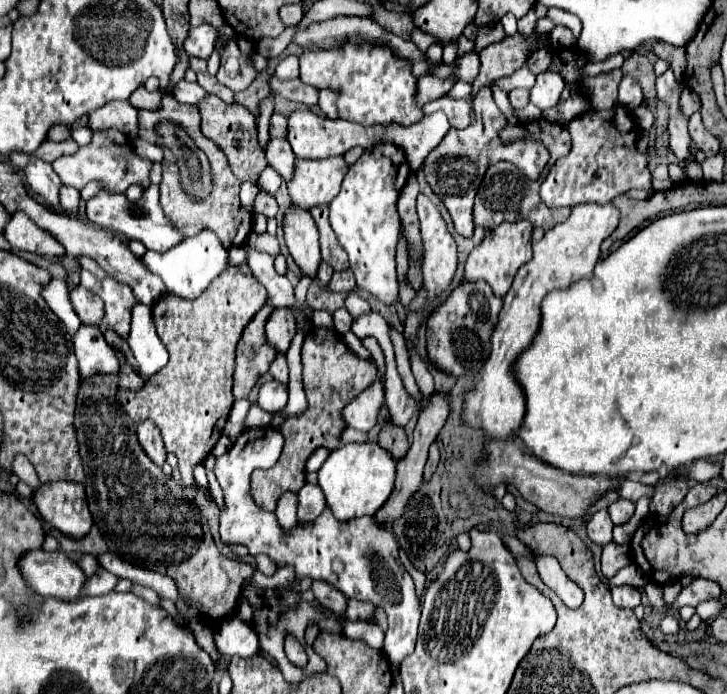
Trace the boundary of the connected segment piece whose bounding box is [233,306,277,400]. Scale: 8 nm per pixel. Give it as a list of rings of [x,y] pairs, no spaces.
[[[263,306],[255,318],[247,324],[237,344],[237,368],[233,374],[233,396],[235,400],[247,398],[257,380],[269,370],[277,356],[277,350],[269,346],[265,338],[265,320],[269,318],[271,306]]]

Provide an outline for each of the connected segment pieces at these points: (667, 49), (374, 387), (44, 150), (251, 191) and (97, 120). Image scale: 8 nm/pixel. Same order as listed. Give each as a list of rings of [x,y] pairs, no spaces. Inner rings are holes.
[[[655,42],[653,44],[653,52],[671,64],[671,70],[675,72],[677,78],[683,76],[685,72],[685,66],[687,66],[687,60],[685,60],[685,48],[677,48],[677,46],[671,46],[671,44],[665,44],[665,42]]]
[[[379,372],[375,382],[361,392],[345,410],[343,418],[349,422],[347,426],[369,432],[377,424],[377,414],[385,404],[385,390],[383,390],[383,374]]]
[[[47,138],[47,140],[33,152],[33,156],[35,156],[35,158],[41,158],[41,160],[45,160],[45,162],[53,162],[53,160],[65,156],[65,154],[75,154],[77,150],[79,150],[79,146],[77,146],[77,142],[73,142],[71,138],[67,138],[67,140],[63,140],[63,142],[53,142],[53,140]]]
[[[243,182],[241,184],[241,204],[247,208],[253,208],[253,200],[255,200],[257,192],[259,192],[259,188],[255,182]]]
[[[113,100],[105,106],[101,106],[99,110],[95,110],[93,114],[89,114],[87,120],[91,130],[105,130],[105,128],[117,128],[123,134],[137,138],[137,110],[129,104],[129,102],[121,102],[121,100]]]

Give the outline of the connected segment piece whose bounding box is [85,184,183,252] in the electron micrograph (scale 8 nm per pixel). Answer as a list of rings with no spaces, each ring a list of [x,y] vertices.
[[[151,184],[149,190],[135,204],[127,202],[125,194],[97,192],[91,200],[85,202],[85,214],[87,214],[89,222],[93,222],[105,230],[115,230],[117,234],[125,236],[127,240],[139,240],[145,244],[147,250],[153,250],[153,252],[165,252],[183,242],[183,232],[179,232],[173,226],[173,222],[165,216],[163,208],[159,204],[159,186],[155,186],[155,184]]]

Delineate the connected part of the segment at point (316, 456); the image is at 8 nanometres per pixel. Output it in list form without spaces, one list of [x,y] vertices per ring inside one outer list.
[[[321,448],[321,450],[315,450],[309,460],[307,460],[307,472],[317,472],[321,468],[321,464],[325,462],[325,458],[329,456],[329,450]]]

